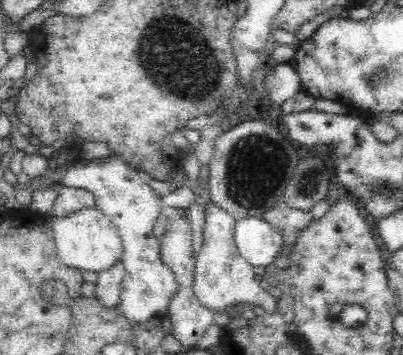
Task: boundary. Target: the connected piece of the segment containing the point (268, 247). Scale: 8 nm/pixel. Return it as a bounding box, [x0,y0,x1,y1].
[235,216,284,267]

